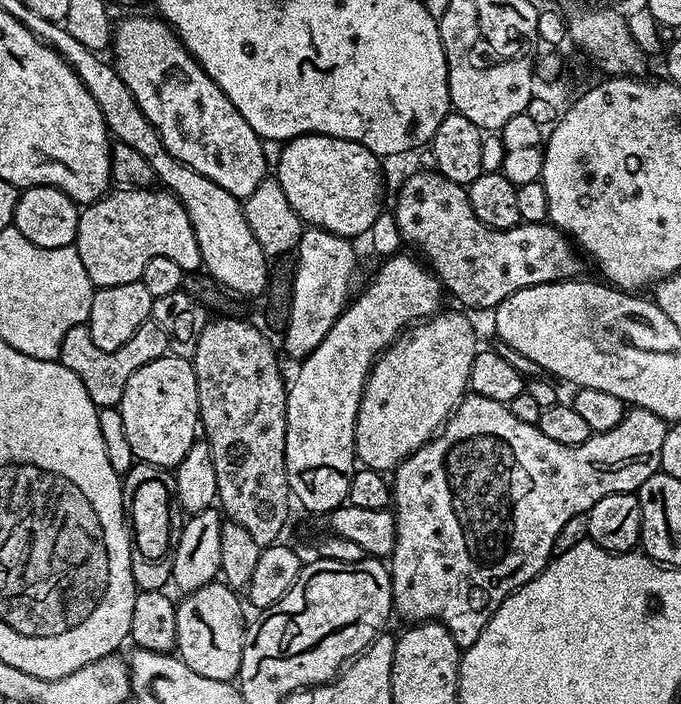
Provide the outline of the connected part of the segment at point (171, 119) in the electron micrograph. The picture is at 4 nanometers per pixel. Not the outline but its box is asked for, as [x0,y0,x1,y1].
[110,16,270,202]

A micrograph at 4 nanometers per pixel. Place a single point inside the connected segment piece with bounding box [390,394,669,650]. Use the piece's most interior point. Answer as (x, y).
(477, 507)

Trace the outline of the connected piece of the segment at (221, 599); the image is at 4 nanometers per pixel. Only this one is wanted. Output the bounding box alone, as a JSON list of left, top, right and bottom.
[176,582,244,681]

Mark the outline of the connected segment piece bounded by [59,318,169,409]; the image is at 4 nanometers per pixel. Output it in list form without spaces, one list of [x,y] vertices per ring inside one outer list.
[[[149,318],[134,330],[134,338],[118,346],[118,350],[102,350],[94,346],[90,338],[90,330],[87,324],[79,324],[70,330],[66,330],[66,338],[62,338],[60,347],[60,364],[66,366],[66,370],[74,370],[78,378],[82,378],[82,386],[86,386],[86,394],[90,394],[92,401],[96,403],[97,409],[115,408],[119,405],[122,394],[126,394],[126,382],[146,362],[154,362],[158,358],[169,355],[168,339],[166,330],[158,326],[158,322]]]

